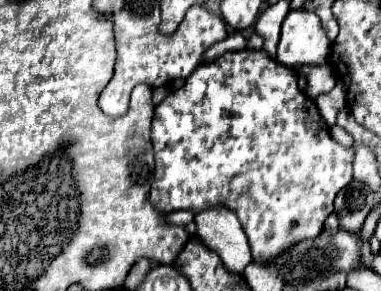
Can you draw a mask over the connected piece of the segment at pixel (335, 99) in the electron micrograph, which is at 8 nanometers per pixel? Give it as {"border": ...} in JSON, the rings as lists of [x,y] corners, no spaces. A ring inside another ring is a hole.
{"border":[[[337,81],[335,87],[333,87],[329,93],[319,95],[319,97],[315,99],[321,117],[325,119],[325,123],[327,123],[329,127],[335,125],[335,115],[337,115],[337,111],[339,111],[341,107],[345,107],[345,91],[347,91],[345,83]]]}

